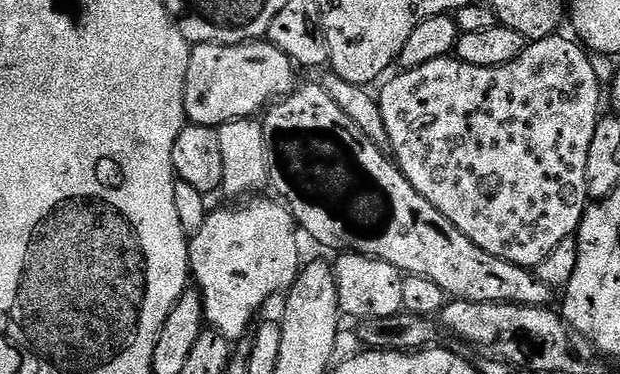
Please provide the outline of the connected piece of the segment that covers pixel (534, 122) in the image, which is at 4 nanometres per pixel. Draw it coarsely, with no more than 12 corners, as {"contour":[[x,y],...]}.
{"contour":[[451,55],[378,92],[410,186],[536,270],[575,237],[592,56]]}

